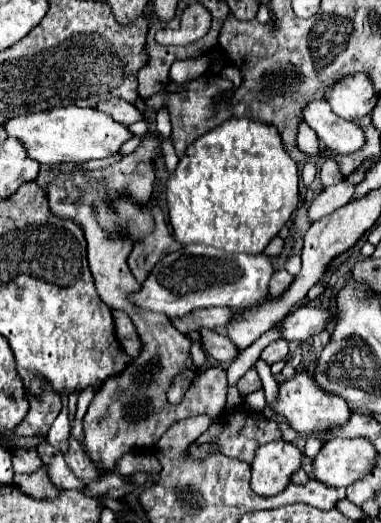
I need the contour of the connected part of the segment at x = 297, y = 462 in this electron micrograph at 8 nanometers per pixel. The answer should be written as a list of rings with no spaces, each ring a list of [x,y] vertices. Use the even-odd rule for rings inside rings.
[[[273,441],[257,447],[253,463],[251,463],[251,489],[257,495],[277,495],[289,485],[289,477],[293,471],[301,467],[301,451],[293,443]]]

